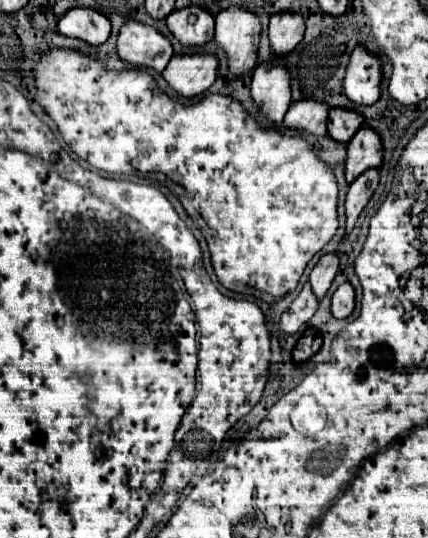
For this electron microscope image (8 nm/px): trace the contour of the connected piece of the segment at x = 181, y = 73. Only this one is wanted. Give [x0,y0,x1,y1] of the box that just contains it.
[162,55,218,97]

